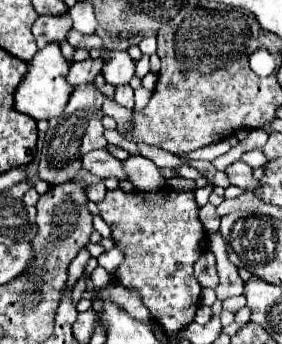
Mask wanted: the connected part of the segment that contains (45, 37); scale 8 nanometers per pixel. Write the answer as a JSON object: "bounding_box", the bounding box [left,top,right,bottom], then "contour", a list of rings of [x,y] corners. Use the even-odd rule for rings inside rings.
{"bounding_box":[32,16,70,48],"contour":[[[40,16],[34,26],[32,34],[36,44],[42,48],[50,42],[66,42],[66,34],[70,32],[70,16]]]}

